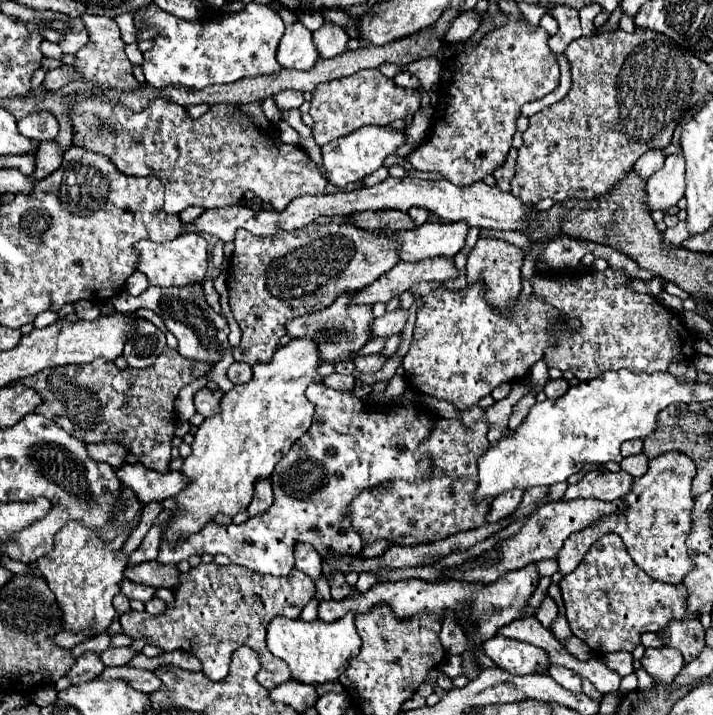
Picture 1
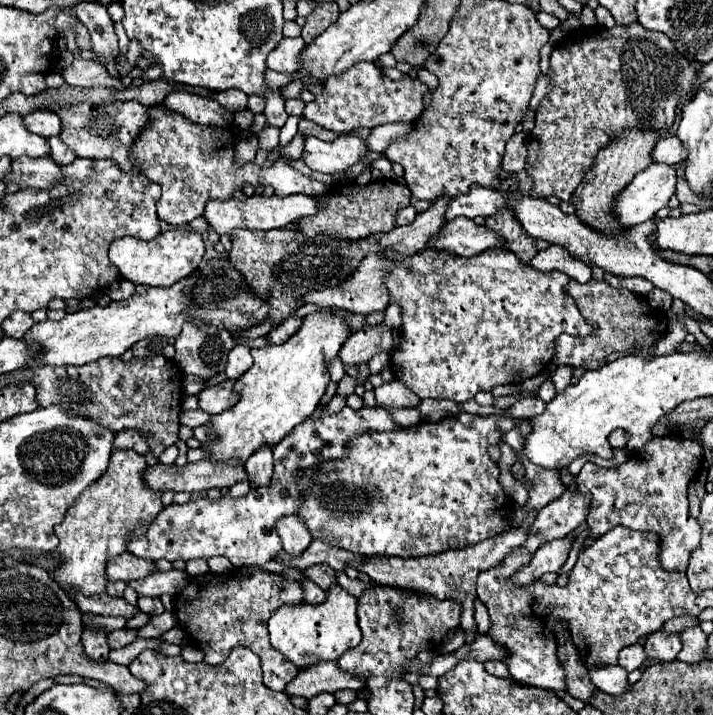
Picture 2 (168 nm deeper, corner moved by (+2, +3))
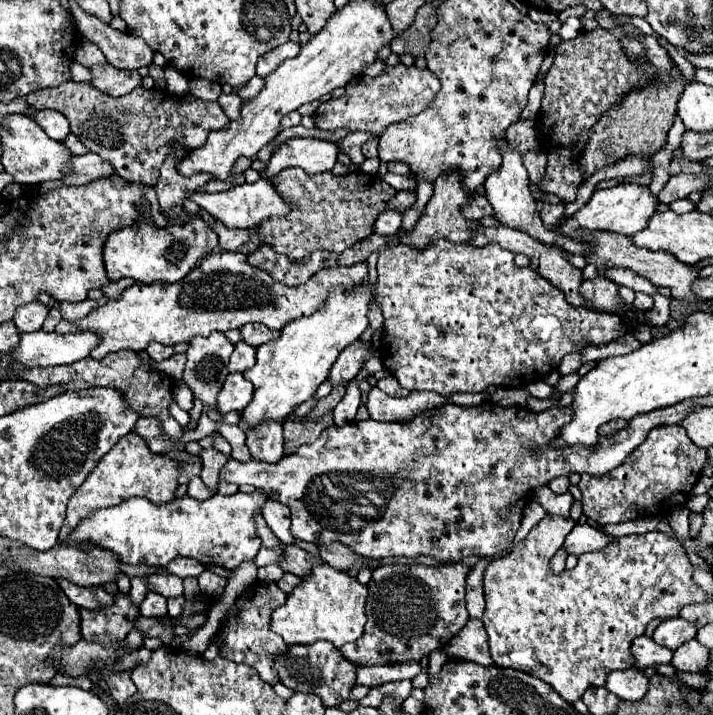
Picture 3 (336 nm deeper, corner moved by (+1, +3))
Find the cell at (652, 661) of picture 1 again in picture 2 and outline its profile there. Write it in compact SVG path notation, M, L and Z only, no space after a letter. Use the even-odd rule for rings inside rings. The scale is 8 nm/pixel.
M658 630L646 638L644 650L646 650L648 658L670 662L680 652L680 646L682 646L682 642L680 642L678 634L666 634L664 630Z

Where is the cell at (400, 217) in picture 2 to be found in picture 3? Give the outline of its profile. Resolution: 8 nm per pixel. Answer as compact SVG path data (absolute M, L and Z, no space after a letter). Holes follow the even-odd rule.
M385 210L383 214L379 214L377 222L375 222L375 232L377 234L395 234L401 228L403 222L403 214L397 210Z

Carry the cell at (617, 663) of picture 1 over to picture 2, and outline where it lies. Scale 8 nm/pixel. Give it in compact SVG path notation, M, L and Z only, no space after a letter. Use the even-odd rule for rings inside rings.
M632 644L632 646L626 646L626 648L620 652L618 664L620 664L626 672L632 672L632 670L640 668L646 660L648 660L648 656L646 656L646 652L644 652L644 646Z

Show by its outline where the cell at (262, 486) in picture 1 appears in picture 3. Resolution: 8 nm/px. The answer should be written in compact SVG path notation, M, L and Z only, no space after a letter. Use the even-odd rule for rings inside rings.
M265 422L259 430L247 434L247 448L253 460L261 462L279 462L283 458L283 430L275 422Z

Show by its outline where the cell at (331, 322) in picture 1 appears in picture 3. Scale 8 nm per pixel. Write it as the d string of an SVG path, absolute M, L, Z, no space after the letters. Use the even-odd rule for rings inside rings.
M255 324L255 326L243 326L241 334L243 334L243 340L247 344L251 344L251 346L257 348L257 346L269 342L269 340L277 340L279 334L281 334L281 330L269 330L267 326Z

